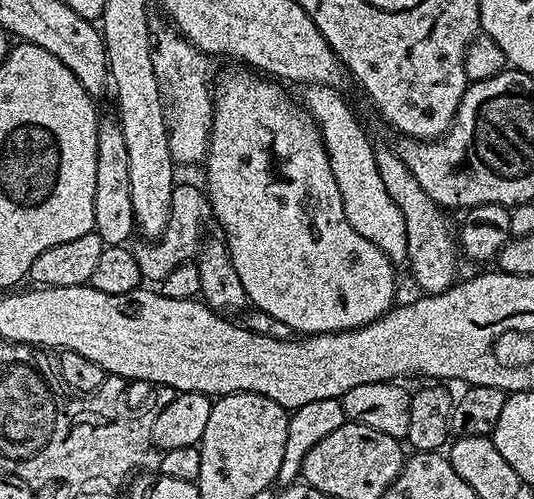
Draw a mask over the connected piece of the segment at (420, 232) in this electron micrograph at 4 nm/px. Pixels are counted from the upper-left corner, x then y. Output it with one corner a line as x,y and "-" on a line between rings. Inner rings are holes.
381,146
375,148
375,161
377,162
377,174
381,174
381,182
385,190
389,190
389,198
397,202
397,210
405,218
405,234
407,235
406,263
411,264
411,272
419,283
419,292
430,294
432,292
444,292
452,284
456,283
455,276
455,252
457,256
457,240
453,235
453,228
447,225
448,213
421,190
417,178
401,162
394,147

